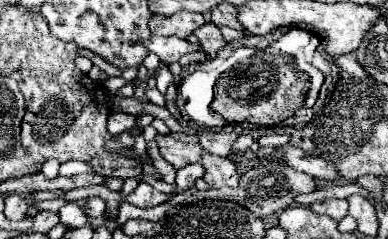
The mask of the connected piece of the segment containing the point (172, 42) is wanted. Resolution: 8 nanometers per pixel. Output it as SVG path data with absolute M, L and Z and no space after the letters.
M151 36L149 40L143 42L149 52L155 52L163 64L173 64L179 62L183 54L195 52L195 46L191 46L187 40L175 38L175 36Z

